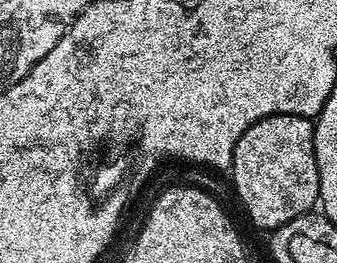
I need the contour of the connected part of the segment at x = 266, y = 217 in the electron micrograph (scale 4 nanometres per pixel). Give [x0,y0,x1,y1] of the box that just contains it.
[233,114,320,232]

